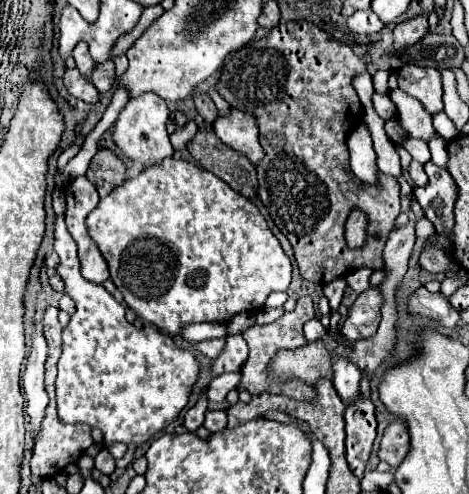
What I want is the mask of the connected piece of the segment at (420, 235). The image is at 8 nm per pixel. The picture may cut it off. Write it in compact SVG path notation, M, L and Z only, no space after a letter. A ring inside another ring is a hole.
M421 218L421 220L417 222L417 226L415 226L415 238L417 238L417 240L427 240L427 238L433 236L433 234L435 234L435 230L433 230L431 222L425 220L425 218Z

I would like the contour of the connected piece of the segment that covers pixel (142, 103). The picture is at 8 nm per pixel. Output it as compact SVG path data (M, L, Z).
M141 94L137 98L131 98L127 106L121 110L115 126L113 126L113 142L117 148L123 152L125 158L141 162L143 168L157 166L165 158L173 156L175 150L169 142L169 132L167 132L167 120L169 120L169 108L163 98L157 94Z

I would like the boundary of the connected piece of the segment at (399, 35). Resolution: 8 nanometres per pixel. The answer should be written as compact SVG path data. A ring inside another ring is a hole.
M425 14L415 16L411 20L405 20L405 22L401 22L393 28L393 34L395 34L395 44L393 46L397 50L401 50L409 44L415 44L417 40L421 40L425 36L427 30L429 30L429 26L427 26L427 16Z

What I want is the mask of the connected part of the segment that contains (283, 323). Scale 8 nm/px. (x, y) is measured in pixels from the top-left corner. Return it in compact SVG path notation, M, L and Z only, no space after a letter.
M299 299L293 312L285 312L279 320L275 320L275 322L271 322L271 324L263 324L263 326L255 324L255 326L247 328L247 330L243 332L243 338L245 338L245 342L249 344L249 360L247 360L245 366L241 368L241 374L243 374L243 376L241 376L241 382L239 382L237 390L247 390L251 396L257 396L257 394L263 394L263 392L267 392L267 394L283 394L283 390L299 390L303 384L293 382L293 384L283 384L283 386L279 386L279 384L275 384L275 382L269 382L263 372L265 372L267 364L271 362L273 354L275 354L279 348L297 348L297 346L307 344L307 340L305 340L305 336L303 336L303 324L309 322L309 320L314 317L314 303L312 301Z

